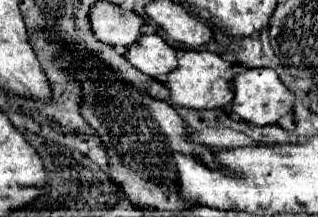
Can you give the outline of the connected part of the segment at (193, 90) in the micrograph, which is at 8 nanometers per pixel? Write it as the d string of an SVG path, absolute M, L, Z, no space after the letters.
M190 49L190 51L182 51L178 55L178 67L168 75L166 87L170 89L174 105L182 105L182 107L202 111L202 109L224 107L234 99L232 79L234 79L232 65L226 63L220 55L216 55L212 51Z

